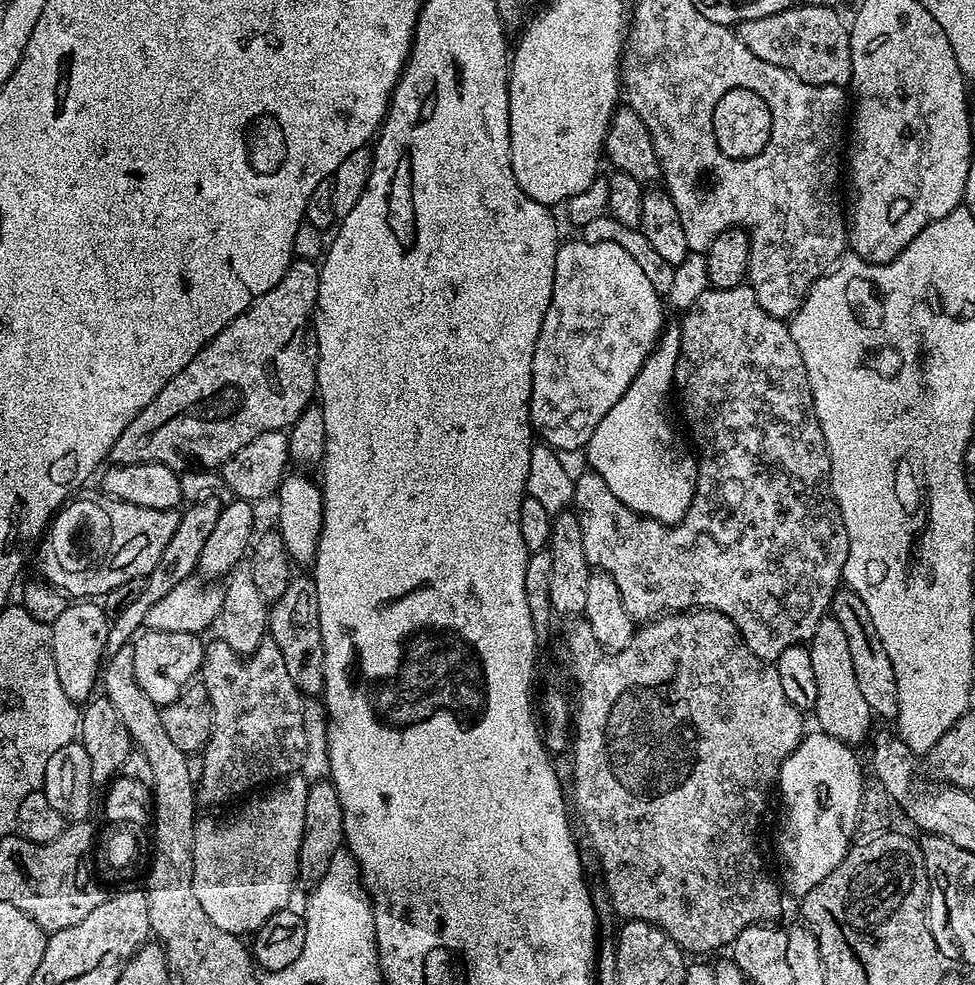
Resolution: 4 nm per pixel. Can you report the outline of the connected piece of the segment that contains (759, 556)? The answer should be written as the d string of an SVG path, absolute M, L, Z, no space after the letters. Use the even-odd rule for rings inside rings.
M747 283L733 288L704 289L704 293L683 313L684 321L678 324L680 330L680 357L676 363L675 395L680 395L680 412L692 431L691 443L698 457L696 473L696 496L692 499L690 510L677 524L663 524L648 516L630 510L602 482L597 472L584 470L574 480L574 494L571 507L578 518L578 526L582 526L582 546L586 550L589 565L599 571L606 572L618 586L622 594L622 606L626 606L626 614L633 622L655 620L657 616L682 612L685 610L707 610L721 612L738 626L746 646L758 658L775 662L790 646L807 645L812 639L814 630L818 630L818 622L829 615L834 594L841 587L846 558L848 557L848 535L842 522L842 514L836 499L832 496L832 480L830 478L830 454L826 446L826 438L822 434L822 426L816 417L814 402L810 394L810 382L806 374L806 362L802 362L802 354L798 354L798 346L794 346L794 338L790 334L788 324L774 318L758 306L758 298Z

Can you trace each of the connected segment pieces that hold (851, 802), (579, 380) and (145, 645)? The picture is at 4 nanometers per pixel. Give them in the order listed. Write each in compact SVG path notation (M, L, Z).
M816 730L805 735L799 751L824 752L817 760L812 760L801 772L795 772L795 755L786 758L780 767L778 796L784 813L780 816L780 833L776 844L780 847L780 860L788 871L788 888L803 898L842 858L854 843L856 825L860 823L862 790L866 779L860 773L860 764L849 745L843 744L826 733Z
M573 238L569 244L561 243L556 250L556 269L554 270L554 294L550 306L546 310L546 318L542 322L542 330L538 334L538 342L534 346L534 362L532 363L532 393L530 394L530 418L532 419L533 433L538 434L539 439L547 444L549 448L555 448L561 453L576 452L585 447L588 439L598 430L598 422L610 414L610 406L626 394L630 382L642 370L642 364L646 358L655 350L661 332L666 327L664 321L664 304L662 294L654 290L650 278L646 278L646 273L642 271L642 266L634 262L634 258L627 250L622 250L622 246L614 246L614 242L586 242L579 238Z
M144 630L135 637L131 645L134 662L134 678L138 678L138 686L146 690L146 698L150 698L158 706L174 702L189 684L197 679L199 670L204 665L205 641L197 633L174 634L173 632L153 632Z

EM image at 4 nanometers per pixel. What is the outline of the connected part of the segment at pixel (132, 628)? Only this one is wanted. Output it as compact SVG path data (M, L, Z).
M216 498L203 500L185 507L180 512L178 530L174 530L174 538L170 538L170 546L166 546L166 550L162 550L162 558L158 558L158 566L154 566L154 570L143 577L142 594L138 594L135 602L126 606L126 610L122 610L122 614L111 617L106 646L104 647L105 653L109 657L116 656L118 650L127 648L133 643L134 637L145 625L144 619L150 606L154 606L154 602L166 598L166 594L170 594L170 590L174 590L174 586L178 586L178 582L193 579L194 573L200 566L202 550L206 547L206 538L210 538L210 533L214 531L214 526L218 522L218 514L222 507L221 501L218 501L219 499Z

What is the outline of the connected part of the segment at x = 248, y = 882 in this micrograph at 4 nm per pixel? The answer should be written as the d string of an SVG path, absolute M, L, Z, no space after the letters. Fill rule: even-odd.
M293 774L277 779L275 783L273 788L265 787L261 796L253 795L253 800L237 816L216 821L212 816L201 815L194 830L194 895L198 897L202 910L206 910L206 918L210 918L218 930L233 932L239 937L243 937L244 932L256 933L266 918L289 907L288 899L298 888L298 850L306 826L306 794L310 781Z

